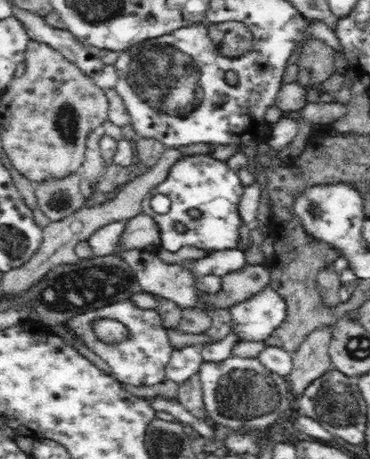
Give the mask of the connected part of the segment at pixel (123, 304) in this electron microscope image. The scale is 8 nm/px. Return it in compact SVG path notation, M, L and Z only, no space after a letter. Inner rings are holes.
M118 301L71 317L66 320L65 328L79 338L96 356L105 360L106 364L110 366L111 374L121 383L130 384L130 386L154 386L154 384L160 384L167 379L165 368L171 357L172 346L170 346L170 340L167 336L167 328L162 325L162 319L155 308L144 310L136 307L131 301ZM107 317L126 324L130 331L134 331L133 339L116 345L106 345L98 340L92 324L95 320Z

